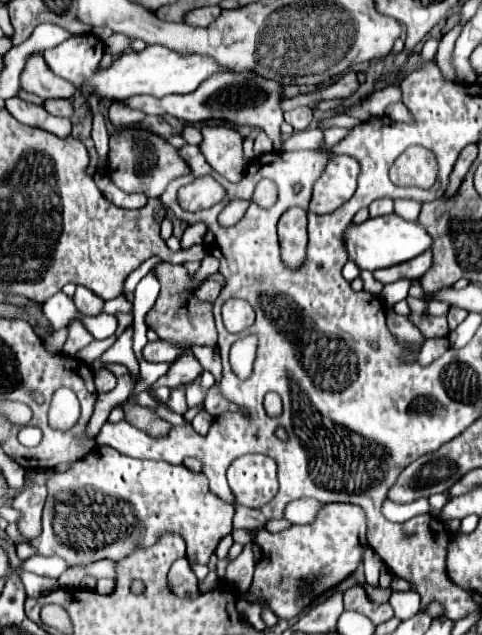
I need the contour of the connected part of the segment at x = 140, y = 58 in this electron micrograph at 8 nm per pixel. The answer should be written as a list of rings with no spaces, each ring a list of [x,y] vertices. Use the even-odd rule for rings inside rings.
[[[147,45],[141,53],[131,51],[119,55],[117,59],[113,59],[109,69],[97,69],[97,75],[93,75],[93,79],[89,79],[85,87],[109,99],[129,99],[133,95],[153,95],[153,97],[165,97],[171,93],[185,95],[195,91],[207,77],[223,71],[229,69],[219,65],[213,57],[197,53],[183,55],[179,51],[171,51],[169,47]]]

